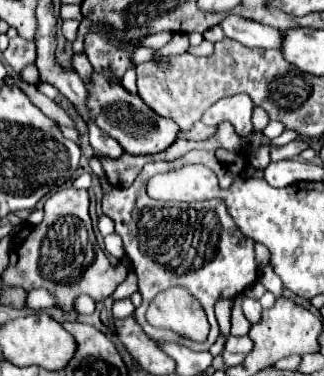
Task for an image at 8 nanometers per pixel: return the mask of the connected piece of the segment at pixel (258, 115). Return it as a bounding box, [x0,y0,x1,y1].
[251,107,269,131]

